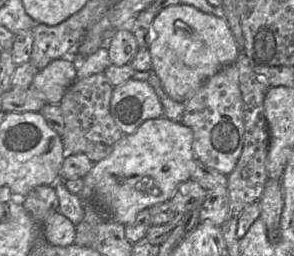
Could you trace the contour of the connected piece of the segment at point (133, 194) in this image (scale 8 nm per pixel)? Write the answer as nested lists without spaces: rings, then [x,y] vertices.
[[[166,117],[146,120],[134,133],[123,135],[107,158],[93,164],[83,178],[81,199],[96,200],[111,220],[123,225],[140,211],[170,201],[178,187],[192,179],[193,137],[192,129],[181,122]]]

